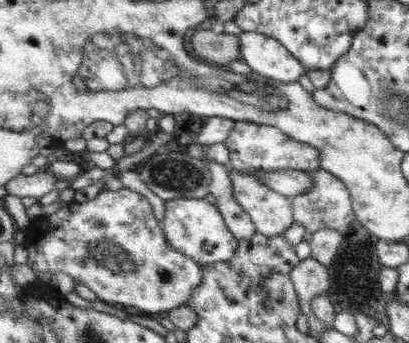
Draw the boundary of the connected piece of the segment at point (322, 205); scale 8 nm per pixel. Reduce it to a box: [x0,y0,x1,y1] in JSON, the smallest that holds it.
[289,168,355,233]

